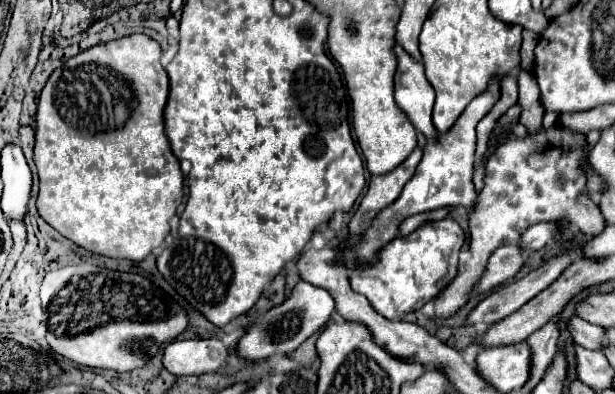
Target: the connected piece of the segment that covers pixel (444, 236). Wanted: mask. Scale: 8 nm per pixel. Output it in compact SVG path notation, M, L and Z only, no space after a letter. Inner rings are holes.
M455 220L429 222L409 236L399 236L389 242L381 250L375 266L351 272L351 286L355 286L355 292L367 296L371 306L385 318L397 320L403 314L417 312L455 278L455 266L463 240L465 234Z

